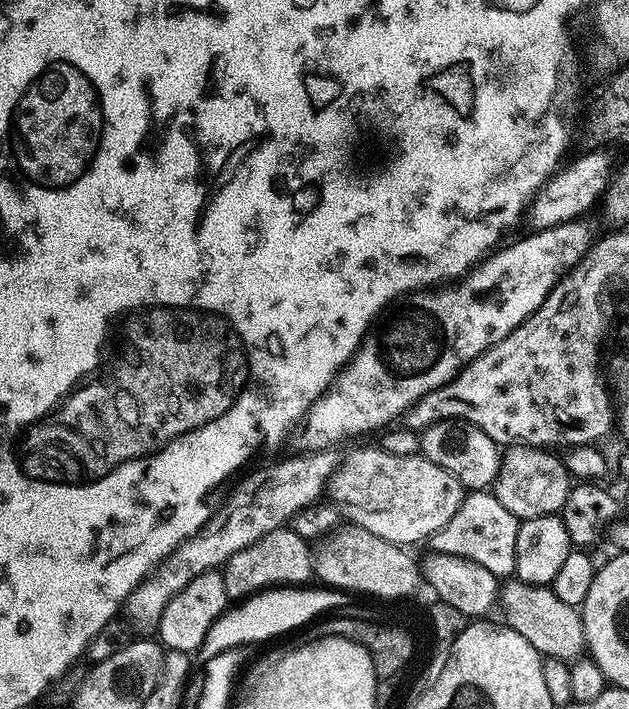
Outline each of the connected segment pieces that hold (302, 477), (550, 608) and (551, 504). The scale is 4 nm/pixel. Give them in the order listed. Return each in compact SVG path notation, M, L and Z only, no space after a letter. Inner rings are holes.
M320 450L308 454L312 456L292 456L289 460L280 460L269 468L260 468L250 473L229 494L220 513L216 517L213 515L202 530L193 534L189 540L181 540L180 545L161 560L147 579L129 594L126 601L127 619L137 625L159 625L162 610L166 610L170 598L174 598L182 586L194 582L198 574L223 569L225 562L238 550L246 550L246 546L258 542L258 538L291 525L303 508L312 507L325 495L326 485L338 468L338 460L336 464L336 456L330 451Z
M520 581L503 585L502 608L507 627L513 628L530 646L540 651L541 657L575 662L585 655L584 622L577 609L566 606L562 598L552 593L551 587L538 584L523 584ZM508 619L508 620L507 620Z
M512 446L503 453L500 469L496 475L494 495L510 514L516 516L517 521L529 520L530 518L542 518L543 516L555 516L563 510L567 500L568 492L573 488L573 481L570 479L567 466L563 459L556 457L551 451L527 446Z

